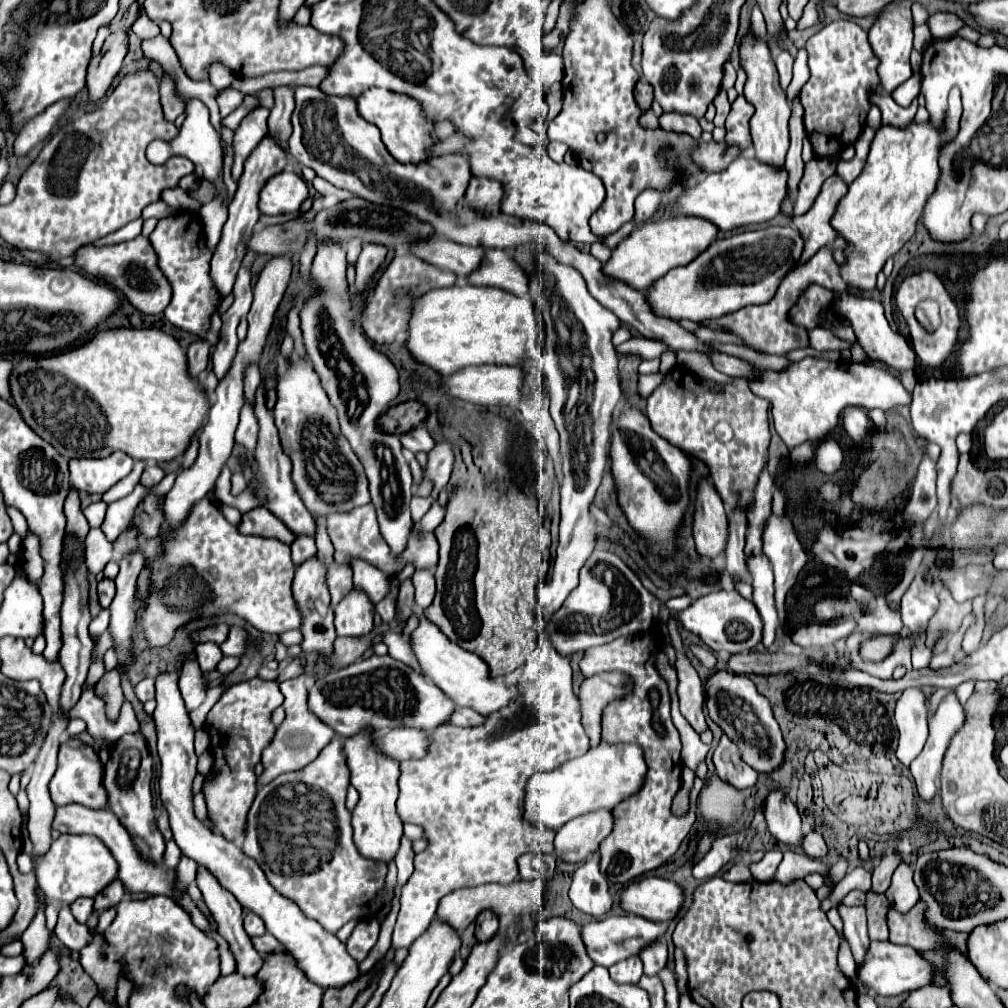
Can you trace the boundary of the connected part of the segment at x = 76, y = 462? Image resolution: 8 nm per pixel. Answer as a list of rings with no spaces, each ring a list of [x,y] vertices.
[[[112,453],[106,459],[72,459],[70,483],[78,491],[106,493],[112,485],[124,479],[132,471],[134,459],[126,453]]]

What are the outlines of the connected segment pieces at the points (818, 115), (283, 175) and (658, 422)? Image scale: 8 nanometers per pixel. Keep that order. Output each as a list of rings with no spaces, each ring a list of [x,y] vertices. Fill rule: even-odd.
[[[830,23],[822,27],[806,43],[808,65],[812,77],[800,91],[804,107],[804,125],[816,157],[838,155],[844,147],[854,143],[864,129],[870,109],[868,95],[878,87],[878,59],[870,49],[868,35],[856,23]]]
[[[286,169],[268,179],[260,191],[260,211],[264,215],[296,213],[308,197],[310,193],[306,181],[292,169]]]
[[[676,367],[666,375],[666,381],[652,391],[646,405],[646,415],[658,435],[674,443],[676,447],[702,459],[714,479],[714,487],[722,497],[728,511],[740,509],[742,513],[752,507],[758,477],[768,465],[770,447],[770,425],[768,425],[768,401],[756,397],[744,379],[734,379],[734,387],[726,385],[722,393],[708,391],[700,379],[688,369]],[[716,423],[730,423],[734,437],[730,443],[720,443],[714,435]]]

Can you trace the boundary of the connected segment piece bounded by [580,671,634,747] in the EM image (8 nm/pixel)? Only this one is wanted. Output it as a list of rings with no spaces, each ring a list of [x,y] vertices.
[[[620,671],[598,673],[584,679],[580,687],[580,705],[582,705],[582,725],[590,737],[590,747],[596,747],[602,741],[600,719],[606,703],[624,699],[632,691],[634,683],[628,675]]]

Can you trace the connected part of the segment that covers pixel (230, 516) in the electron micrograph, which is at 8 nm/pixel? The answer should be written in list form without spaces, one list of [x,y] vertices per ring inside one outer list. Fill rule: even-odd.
[[[216,501],[214,505],[216,505],[216,509],[220,509],[220,513],[222,513],[222,515],[232,523],[232,525],[238,525],[238,523],[240,523],[242,513],[236,511],[236,507],[228,507],[226,503],[220,503],[220,501]]]

